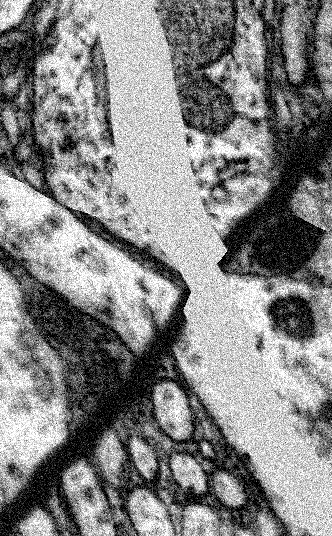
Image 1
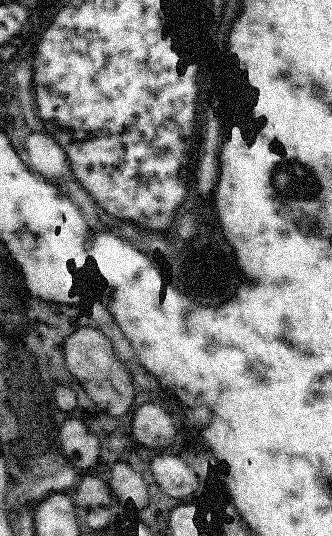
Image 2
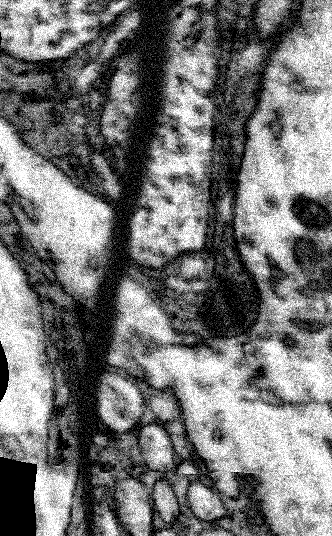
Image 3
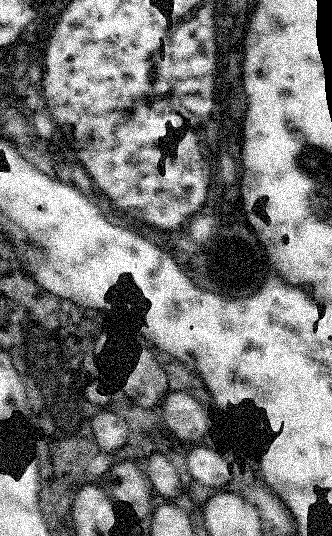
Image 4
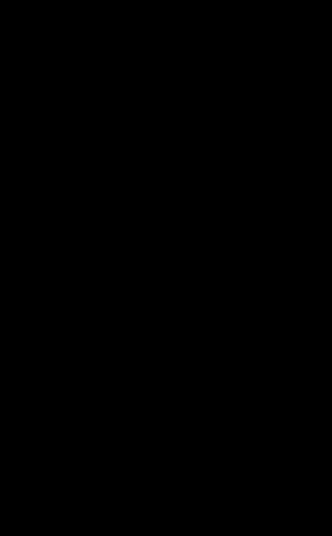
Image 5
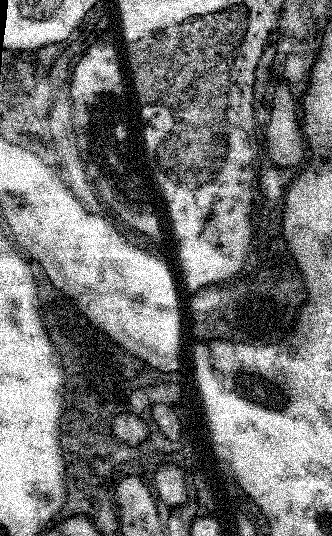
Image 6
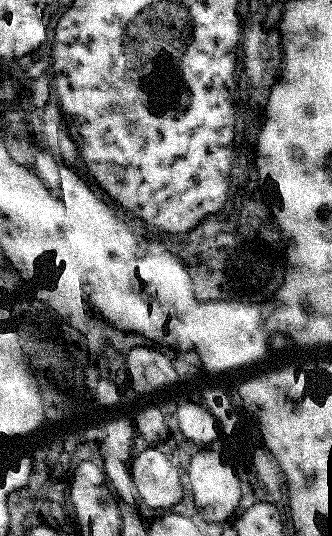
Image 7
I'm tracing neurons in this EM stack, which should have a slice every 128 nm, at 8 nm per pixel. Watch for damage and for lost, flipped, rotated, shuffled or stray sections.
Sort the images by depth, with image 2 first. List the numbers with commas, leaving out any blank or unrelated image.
2, 4, 3, 7, 1, 6

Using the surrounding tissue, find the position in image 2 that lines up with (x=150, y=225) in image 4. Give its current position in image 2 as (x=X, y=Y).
(x=133, y=232)

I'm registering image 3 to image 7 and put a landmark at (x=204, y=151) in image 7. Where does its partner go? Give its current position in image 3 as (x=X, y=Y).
(x=190, y=197)

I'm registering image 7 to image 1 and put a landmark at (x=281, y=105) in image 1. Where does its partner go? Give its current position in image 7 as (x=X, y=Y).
(x=254, y=89)

